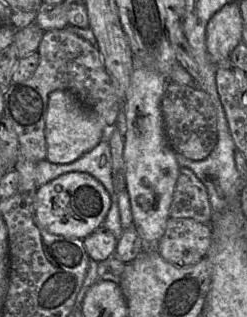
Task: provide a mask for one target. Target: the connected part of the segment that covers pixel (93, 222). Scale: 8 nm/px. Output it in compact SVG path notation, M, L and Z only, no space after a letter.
M69 172L37 188L34 214L37 223L46 231L84 239L102 226L111 203L111 195L90 174Z

